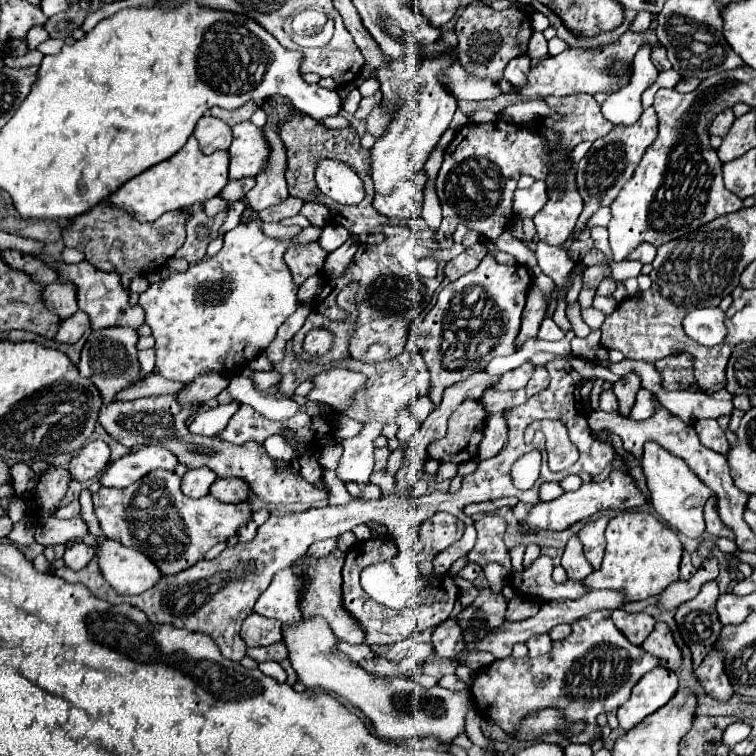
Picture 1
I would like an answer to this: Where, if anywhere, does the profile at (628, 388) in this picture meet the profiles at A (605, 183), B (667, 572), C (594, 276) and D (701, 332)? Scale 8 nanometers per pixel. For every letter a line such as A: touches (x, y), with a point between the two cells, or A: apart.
A: apart
B: apart
C: apart
D: apart

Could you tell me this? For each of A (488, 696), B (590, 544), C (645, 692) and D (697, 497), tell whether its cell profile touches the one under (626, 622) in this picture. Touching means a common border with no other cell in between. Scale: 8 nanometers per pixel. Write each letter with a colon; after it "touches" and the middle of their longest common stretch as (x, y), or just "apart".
A: touches (622, 632)
B: apart
C: apart
D: apart

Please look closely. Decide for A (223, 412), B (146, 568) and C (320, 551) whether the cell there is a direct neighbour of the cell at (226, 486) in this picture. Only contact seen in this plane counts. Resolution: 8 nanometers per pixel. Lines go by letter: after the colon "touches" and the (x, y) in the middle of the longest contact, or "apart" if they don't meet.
A: apart
B: apart
C: apart

